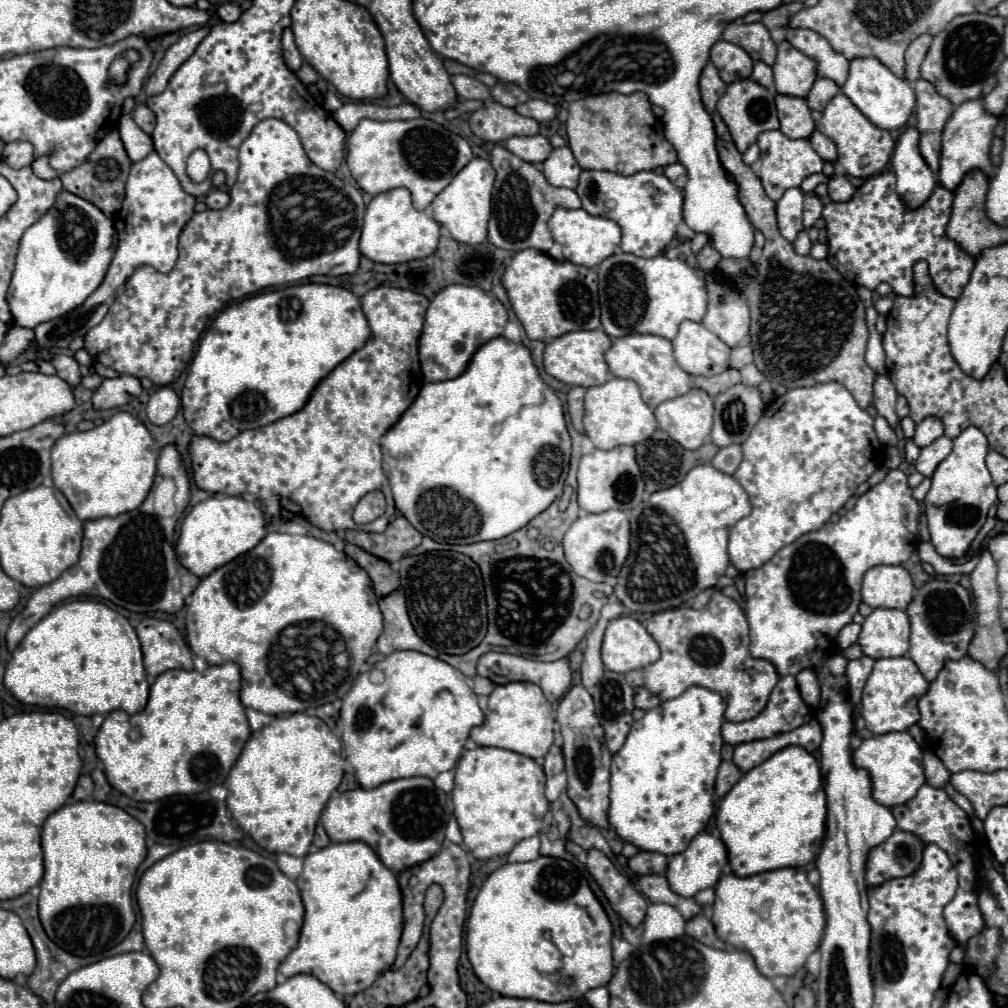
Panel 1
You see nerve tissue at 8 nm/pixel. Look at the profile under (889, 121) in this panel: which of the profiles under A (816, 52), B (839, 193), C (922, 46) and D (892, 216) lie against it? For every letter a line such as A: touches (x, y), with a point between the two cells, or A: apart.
A: touches (848, 74)
B: apart
C: touches (907, 81)
D: apart

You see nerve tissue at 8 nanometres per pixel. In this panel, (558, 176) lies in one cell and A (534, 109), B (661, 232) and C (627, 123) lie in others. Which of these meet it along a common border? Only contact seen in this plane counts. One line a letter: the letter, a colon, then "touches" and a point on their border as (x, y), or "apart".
A: apart
B: touches (578, 178)
C: touches (574, 157)

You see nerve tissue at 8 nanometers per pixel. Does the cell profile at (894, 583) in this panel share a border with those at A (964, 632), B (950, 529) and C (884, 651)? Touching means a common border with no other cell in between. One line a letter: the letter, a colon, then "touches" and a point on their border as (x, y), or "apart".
A: touches (911, 599)
B: apart
C: touches (889, 608)

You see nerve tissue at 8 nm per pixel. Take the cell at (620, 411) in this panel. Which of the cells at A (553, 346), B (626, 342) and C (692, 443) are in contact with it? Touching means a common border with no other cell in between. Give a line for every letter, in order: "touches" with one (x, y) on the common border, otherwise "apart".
A: touches (599, 384)
B: touches (637, 387)
C: touches (655, 418)

